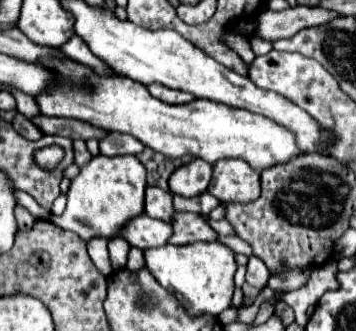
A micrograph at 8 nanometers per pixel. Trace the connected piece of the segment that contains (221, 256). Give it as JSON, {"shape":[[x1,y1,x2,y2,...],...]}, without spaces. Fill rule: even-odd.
{"shape":[[221,241,213,243,191,243,191,245,165,245,145,251,145,267,155,275,155,279,169,291,181,295,183,305,189,315,219,315,231,305,235,283,233,275,237,271,235,251]]}

